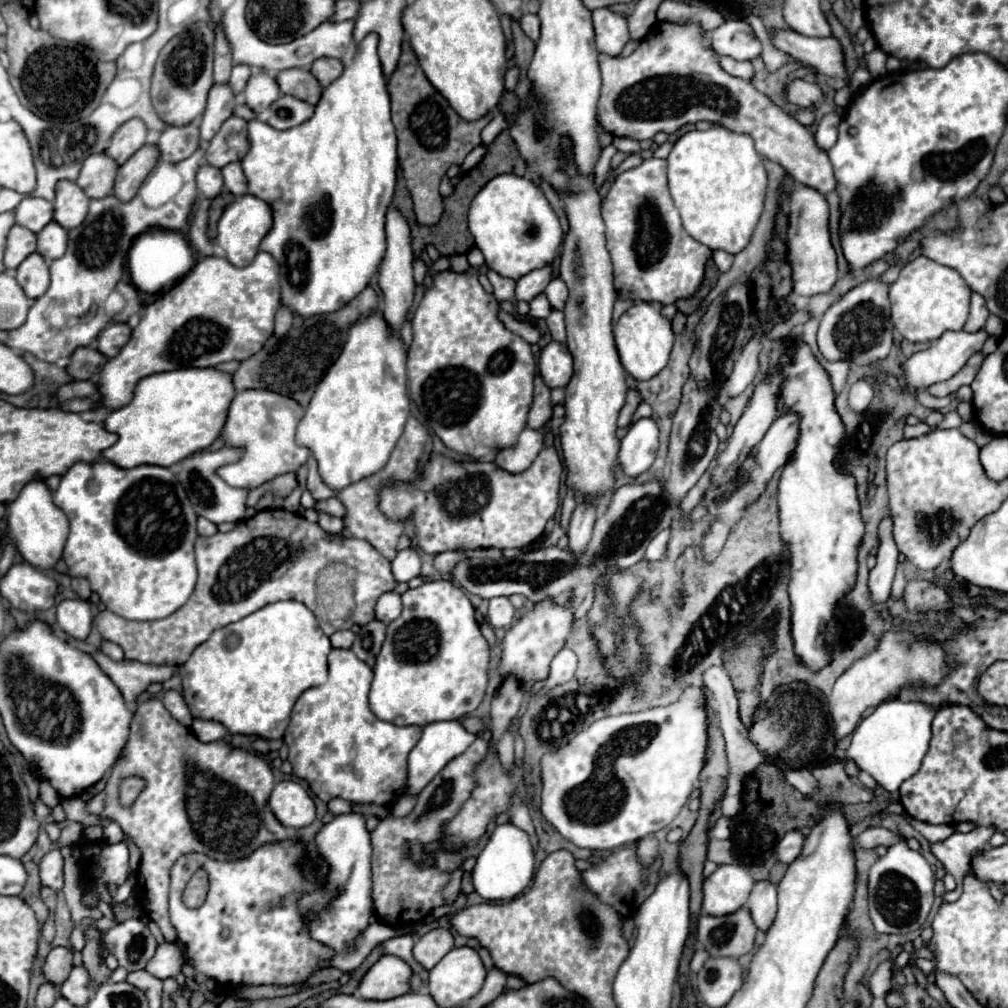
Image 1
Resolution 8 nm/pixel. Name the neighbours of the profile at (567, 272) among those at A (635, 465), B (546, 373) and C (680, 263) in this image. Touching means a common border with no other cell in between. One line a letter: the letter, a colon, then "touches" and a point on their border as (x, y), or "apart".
A: touches (618, 454)
B: touches (573, 364)
C: touches (604, 227)

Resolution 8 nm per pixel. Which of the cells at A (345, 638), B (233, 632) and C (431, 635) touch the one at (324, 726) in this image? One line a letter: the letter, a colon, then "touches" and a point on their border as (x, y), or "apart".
A: touches (341, 648)
B: touches (307, 689)
C: touches (379, 717)

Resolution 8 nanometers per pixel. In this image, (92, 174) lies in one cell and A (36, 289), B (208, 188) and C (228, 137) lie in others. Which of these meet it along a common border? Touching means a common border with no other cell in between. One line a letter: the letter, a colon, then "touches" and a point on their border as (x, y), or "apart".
A: apart
B: apart
C: apart

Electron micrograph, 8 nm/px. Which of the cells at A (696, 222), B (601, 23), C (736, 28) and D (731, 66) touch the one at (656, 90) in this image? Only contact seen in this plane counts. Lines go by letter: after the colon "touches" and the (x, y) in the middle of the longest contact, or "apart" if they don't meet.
A: touches (744, 133)
B: touches (609, 54)
C: touches (711, 44)
D: touches (729, 73)

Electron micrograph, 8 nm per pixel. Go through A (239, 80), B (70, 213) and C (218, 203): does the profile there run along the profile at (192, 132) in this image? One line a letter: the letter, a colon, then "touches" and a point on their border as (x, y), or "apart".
A: apart
B: apart
C: apart

